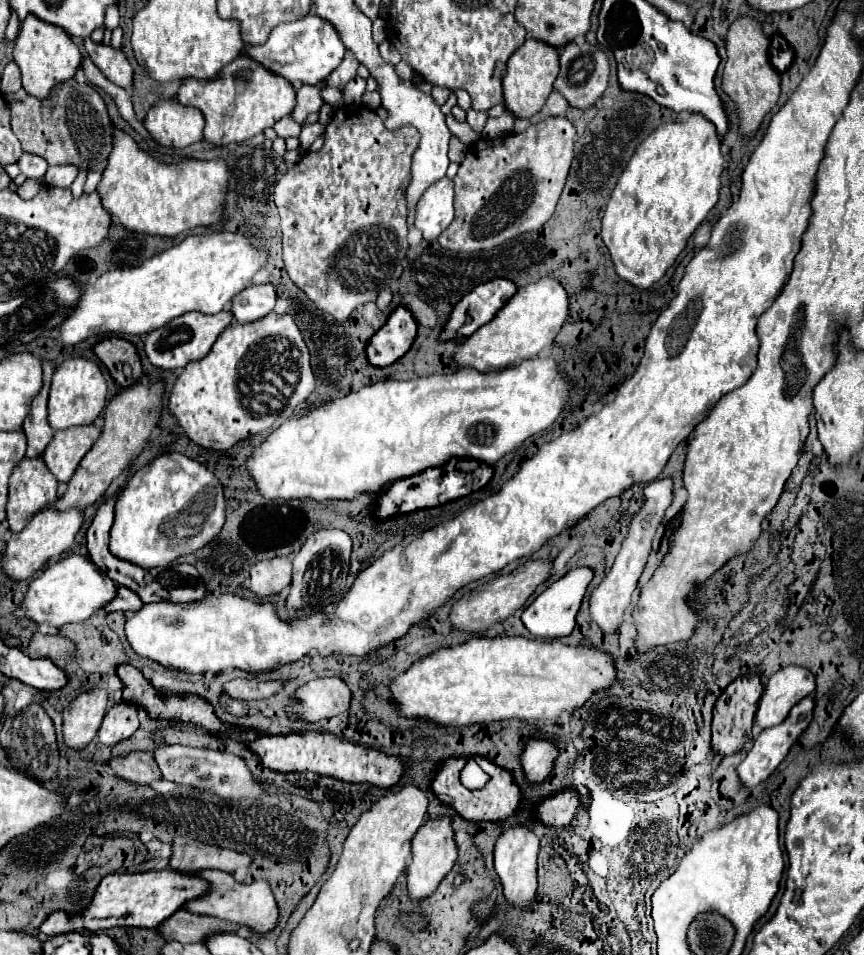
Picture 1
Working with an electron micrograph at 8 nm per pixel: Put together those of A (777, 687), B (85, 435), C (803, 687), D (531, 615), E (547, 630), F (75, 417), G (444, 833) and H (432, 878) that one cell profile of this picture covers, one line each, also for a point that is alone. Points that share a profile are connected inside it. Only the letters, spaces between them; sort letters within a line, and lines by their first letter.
A C
B
D E
F
G H

